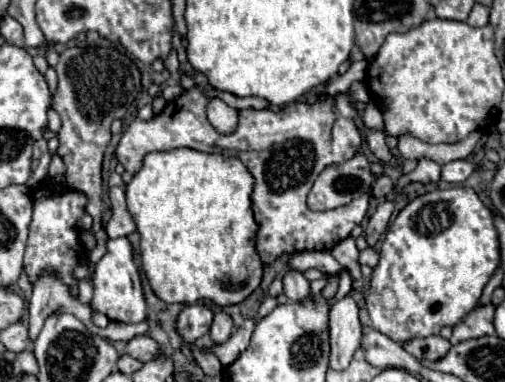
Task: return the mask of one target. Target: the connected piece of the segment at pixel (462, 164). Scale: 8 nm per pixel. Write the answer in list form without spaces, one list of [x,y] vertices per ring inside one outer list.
[[[466,159],[450,161],[450,163],[446,163],[446,165],[442,167],[442,181],[458,185],[458,183],[464,183],[464,181],[470,177],[472,171],[474,171],[474,167],[472,167],[472,163],[466,161]]]

